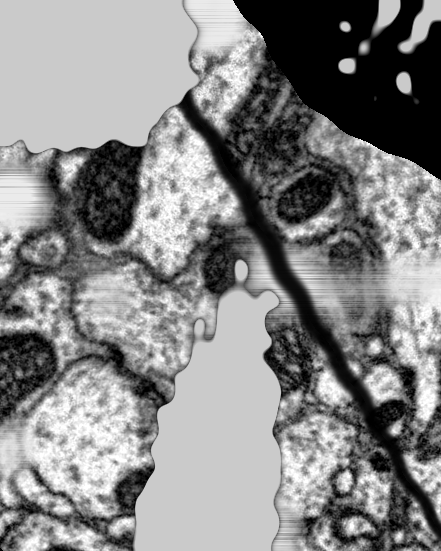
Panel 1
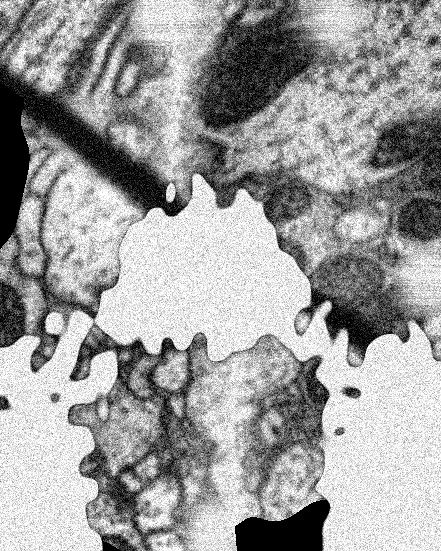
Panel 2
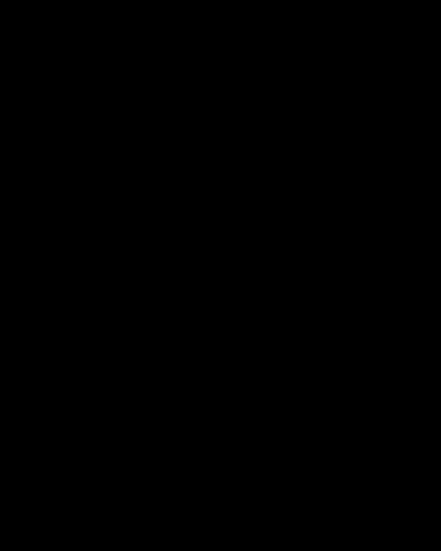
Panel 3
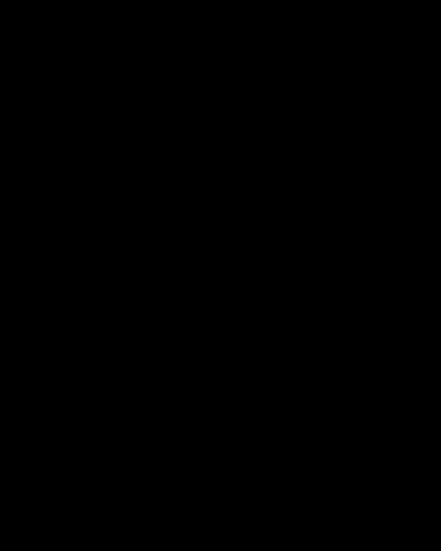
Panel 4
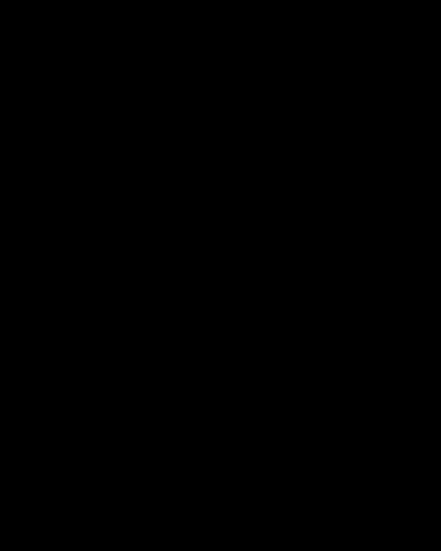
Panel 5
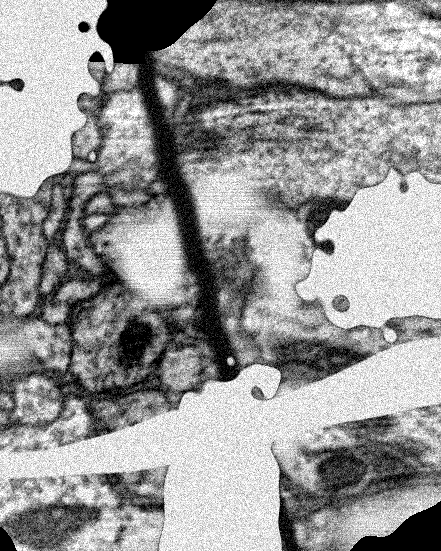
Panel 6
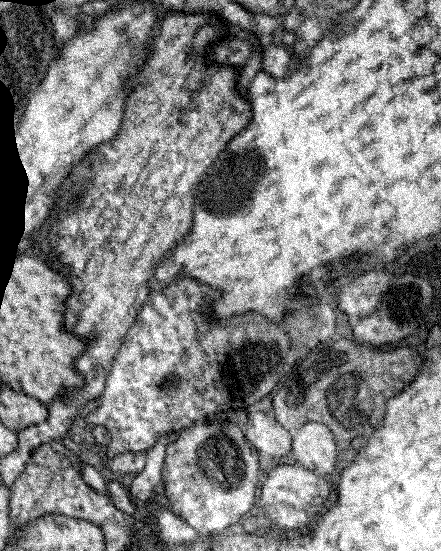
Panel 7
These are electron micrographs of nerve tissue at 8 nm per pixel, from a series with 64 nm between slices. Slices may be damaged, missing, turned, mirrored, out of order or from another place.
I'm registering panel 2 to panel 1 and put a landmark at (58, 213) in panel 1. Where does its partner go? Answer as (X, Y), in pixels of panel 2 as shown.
(193, 54)

